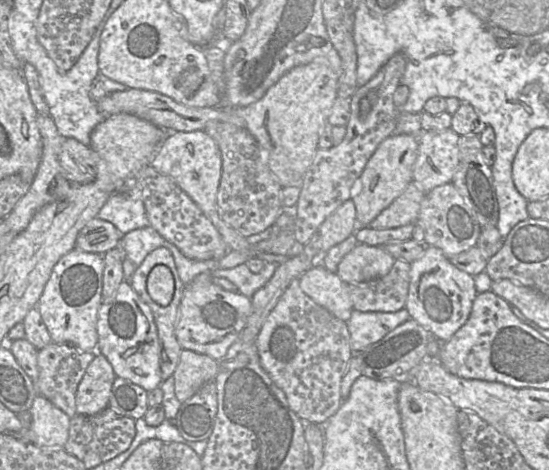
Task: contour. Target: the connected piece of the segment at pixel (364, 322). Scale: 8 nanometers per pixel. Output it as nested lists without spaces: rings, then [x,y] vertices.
[[[405,308],[395,312],[361,312],[353,309],[346,322],[352,351],[363,352],[409,319],[410,314]]]

